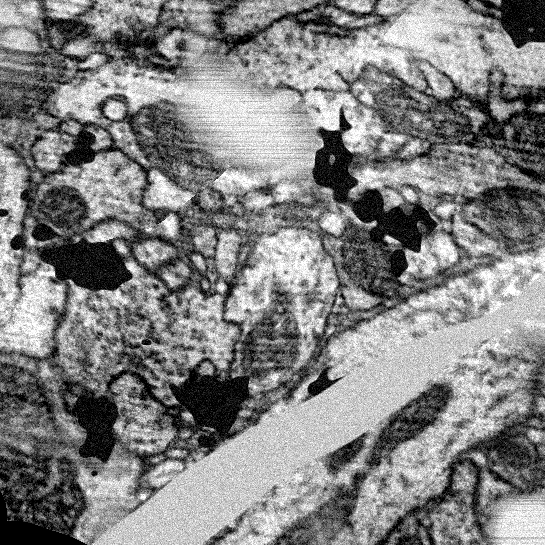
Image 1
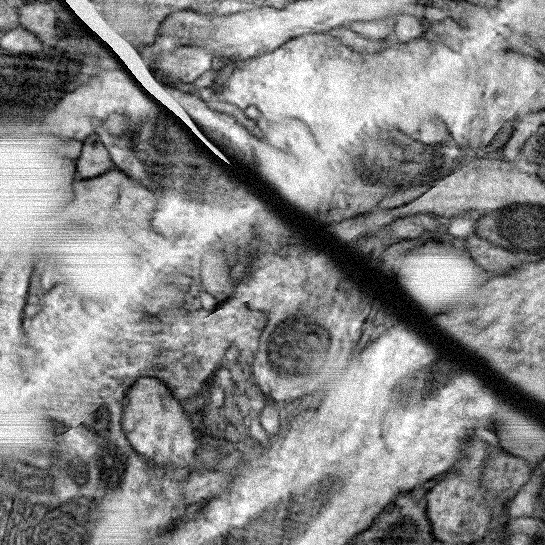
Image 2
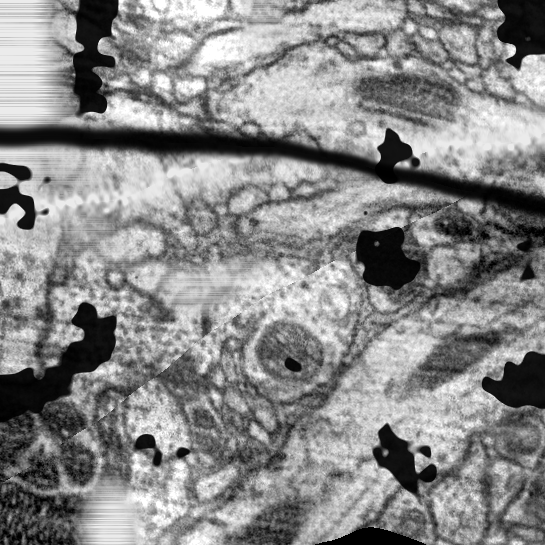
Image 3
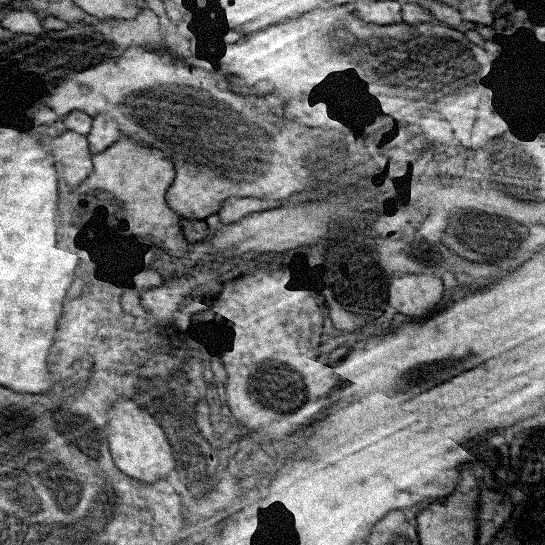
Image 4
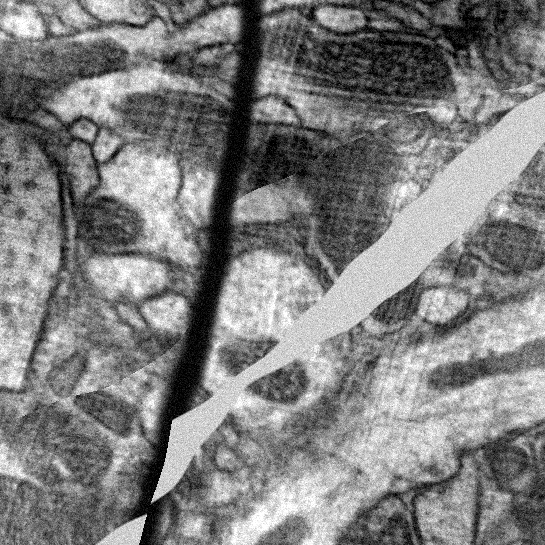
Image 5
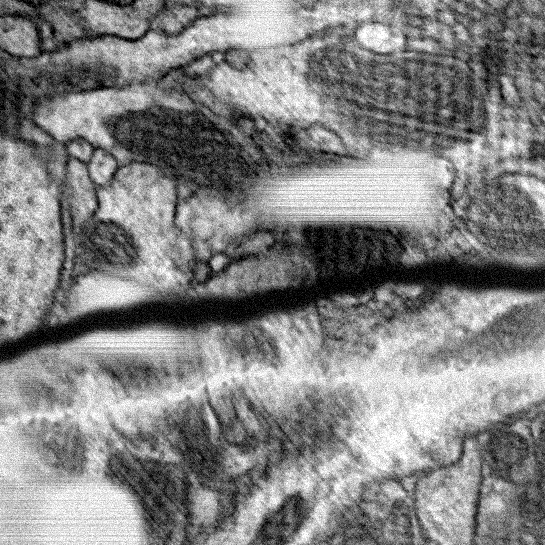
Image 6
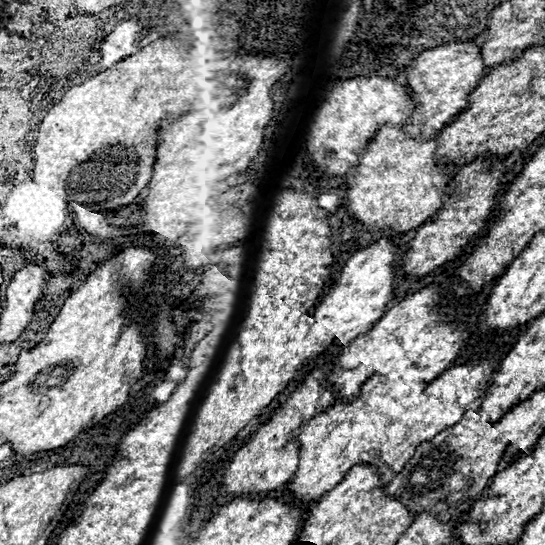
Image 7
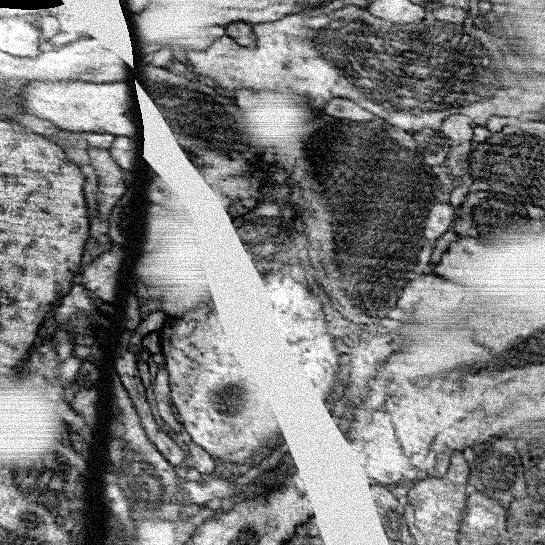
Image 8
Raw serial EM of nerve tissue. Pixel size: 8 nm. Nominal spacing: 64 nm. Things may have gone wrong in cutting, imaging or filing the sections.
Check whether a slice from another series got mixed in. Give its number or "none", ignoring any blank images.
7

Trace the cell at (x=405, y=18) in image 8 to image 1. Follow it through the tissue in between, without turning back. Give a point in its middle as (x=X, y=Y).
(x=364, y=3)

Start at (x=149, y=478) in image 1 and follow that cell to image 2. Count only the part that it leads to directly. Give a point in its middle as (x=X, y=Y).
(x=200, y=486)

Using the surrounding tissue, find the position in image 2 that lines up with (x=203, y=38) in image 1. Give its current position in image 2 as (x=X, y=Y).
(x=207, y=55)

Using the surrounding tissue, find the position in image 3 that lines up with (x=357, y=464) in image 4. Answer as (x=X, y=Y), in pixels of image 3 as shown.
(x=370, y=435)

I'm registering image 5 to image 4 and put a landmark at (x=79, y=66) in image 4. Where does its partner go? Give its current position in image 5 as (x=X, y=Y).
(x=87, y=73)

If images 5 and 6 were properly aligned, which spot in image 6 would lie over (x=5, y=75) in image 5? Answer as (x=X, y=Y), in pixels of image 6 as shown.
(x=3, y=93)

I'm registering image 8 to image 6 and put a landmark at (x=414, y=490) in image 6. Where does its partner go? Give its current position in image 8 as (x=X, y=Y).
(x=406, y=501)

